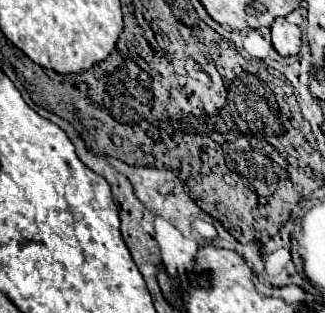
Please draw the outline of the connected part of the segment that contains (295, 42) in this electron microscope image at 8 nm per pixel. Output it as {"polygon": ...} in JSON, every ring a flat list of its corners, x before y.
{"polygon":[[275,18,271,26,271,38,273,38,273,48,281,56,293,56,301,48,301,28,287,22,285,18]]}

